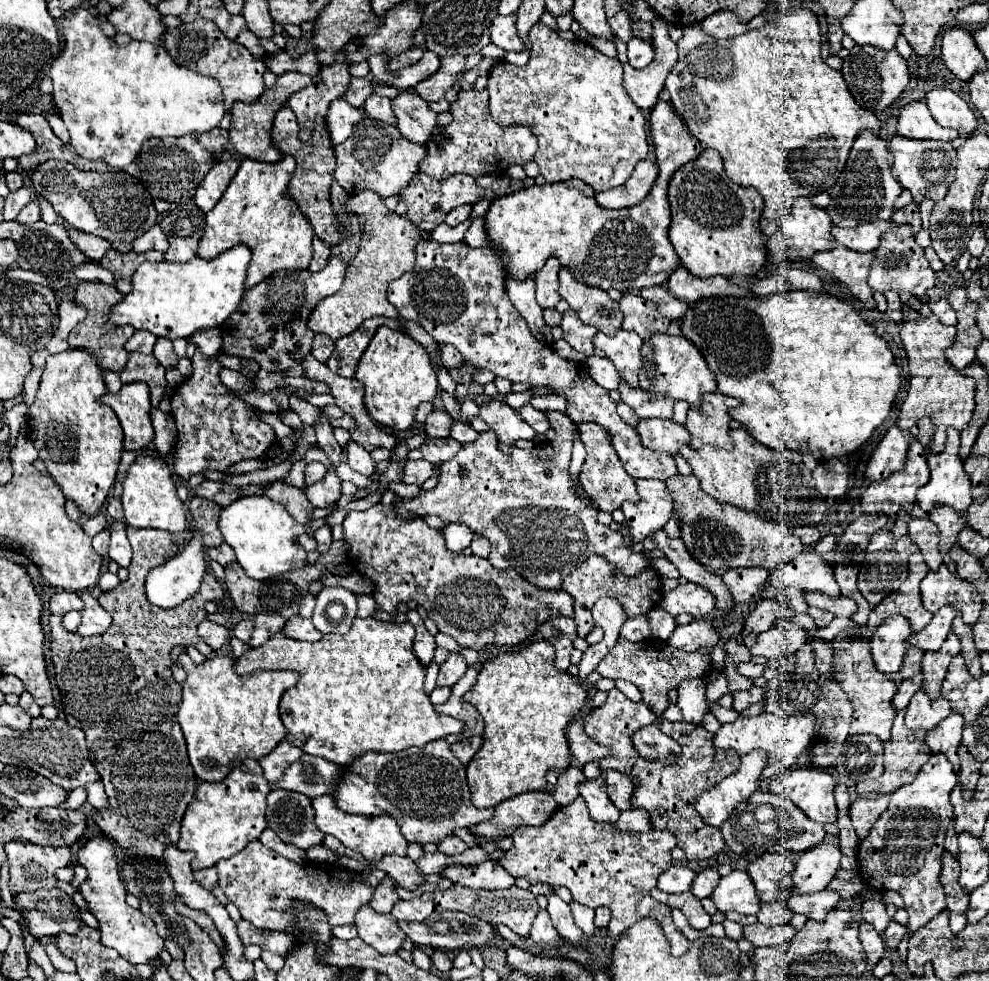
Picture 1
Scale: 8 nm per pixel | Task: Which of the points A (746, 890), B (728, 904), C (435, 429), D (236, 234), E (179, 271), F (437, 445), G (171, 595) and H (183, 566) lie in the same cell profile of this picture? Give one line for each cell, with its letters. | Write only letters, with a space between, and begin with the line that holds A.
A B
C
D
E
F
G H

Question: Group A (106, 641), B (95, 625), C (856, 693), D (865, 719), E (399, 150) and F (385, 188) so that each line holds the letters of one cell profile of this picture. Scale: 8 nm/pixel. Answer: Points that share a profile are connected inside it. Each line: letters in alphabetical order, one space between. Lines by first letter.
A
B
C D
E F

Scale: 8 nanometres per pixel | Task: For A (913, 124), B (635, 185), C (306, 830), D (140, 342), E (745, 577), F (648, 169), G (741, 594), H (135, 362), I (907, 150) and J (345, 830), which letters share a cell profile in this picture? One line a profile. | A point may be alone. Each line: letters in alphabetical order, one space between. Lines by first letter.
A
B F
C
D
E G
H
I
J

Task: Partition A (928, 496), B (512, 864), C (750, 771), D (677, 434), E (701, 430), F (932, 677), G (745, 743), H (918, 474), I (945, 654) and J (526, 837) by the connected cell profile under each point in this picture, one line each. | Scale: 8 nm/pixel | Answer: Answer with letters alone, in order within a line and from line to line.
A
B J
C
D
E
F I
G
H

